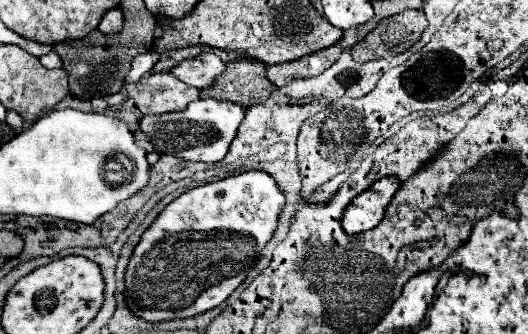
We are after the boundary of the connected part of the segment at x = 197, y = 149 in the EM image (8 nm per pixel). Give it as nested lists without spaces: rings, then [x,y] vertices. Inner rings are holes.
[[[197,100],[191,102],[181,112],[167,112],[159,116],[143,116],[139,122],[139,130],[153,144],[159,154],[173,154],[183,160],[199,160],[199,162],[219,162],[225,158],[231,140],[235,138],[237,126],[243,120],[245,110],[233,102],[221,100]]]

